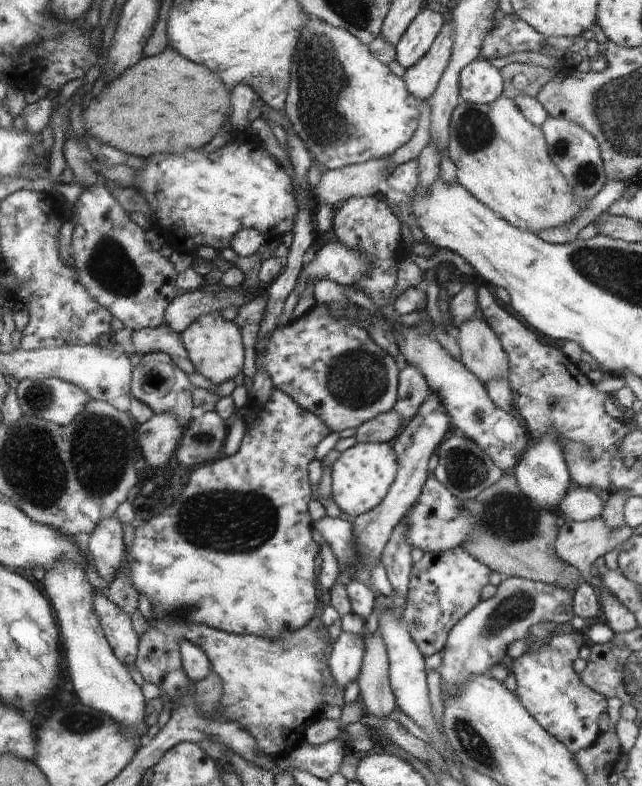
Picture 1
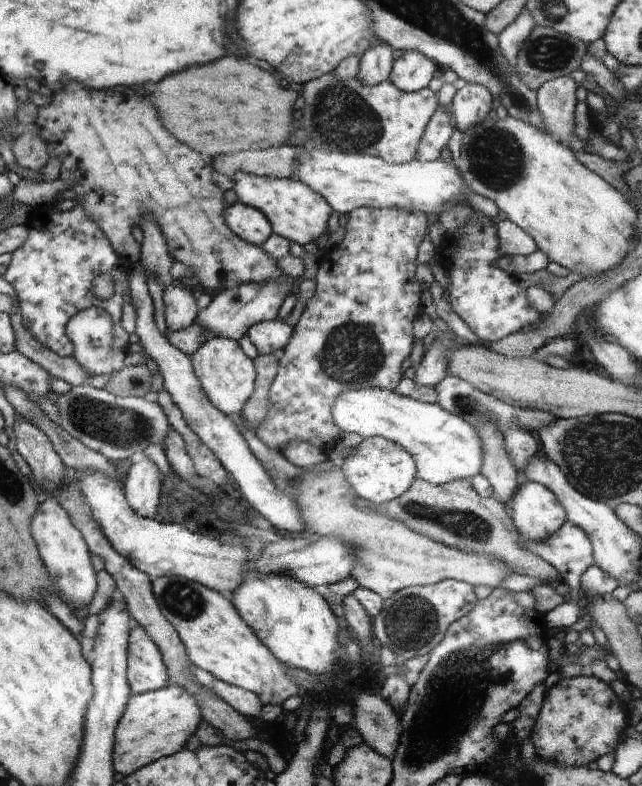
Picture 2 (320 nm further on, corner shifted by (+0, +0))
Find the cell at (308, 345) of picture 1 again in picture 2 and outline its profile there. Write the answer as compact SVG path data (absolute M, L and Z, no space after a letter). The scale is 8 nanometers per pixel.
M260 321L246 331L246 336L256 346L258 354L268 354L273 350L284 349L293 329L278 321Z

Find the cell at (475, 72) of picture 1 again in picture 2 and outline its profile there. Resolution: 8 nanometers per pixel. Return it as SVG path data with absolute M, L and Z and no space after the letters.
M466 83L456 91L450 110L456 120L456 128L465 133L488 118L488 112L495 105L493 96L486 88Z

